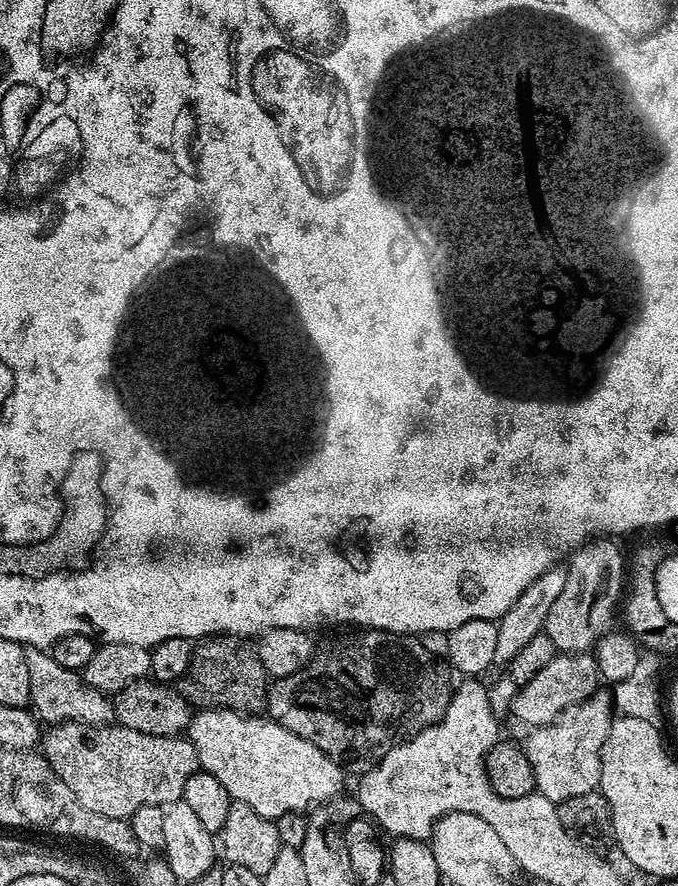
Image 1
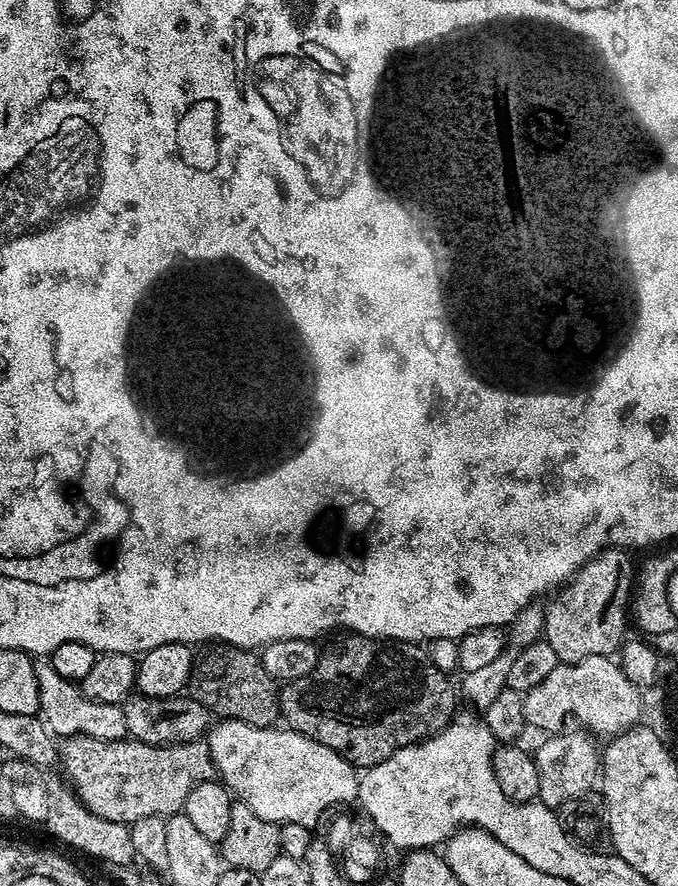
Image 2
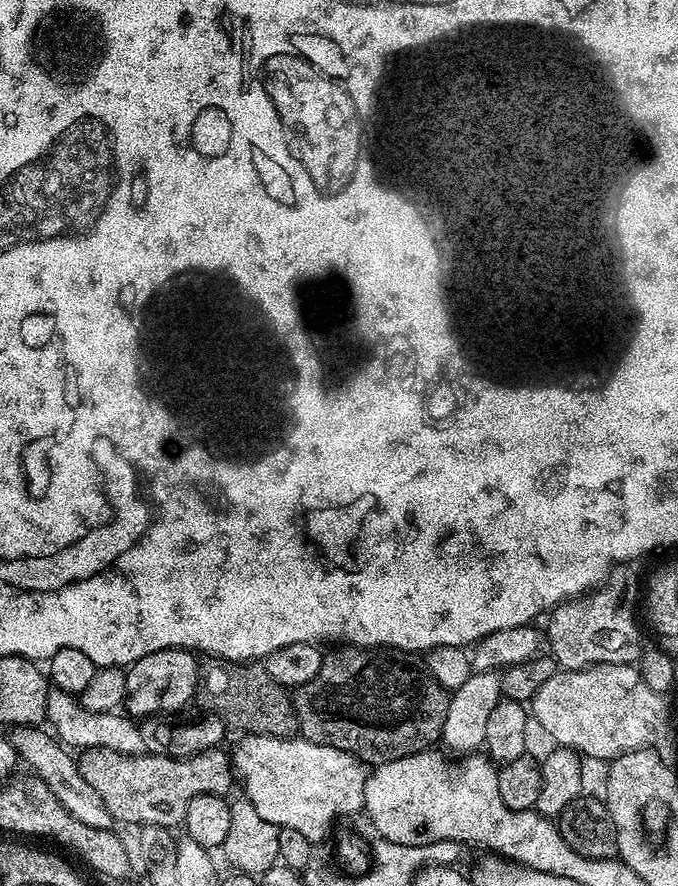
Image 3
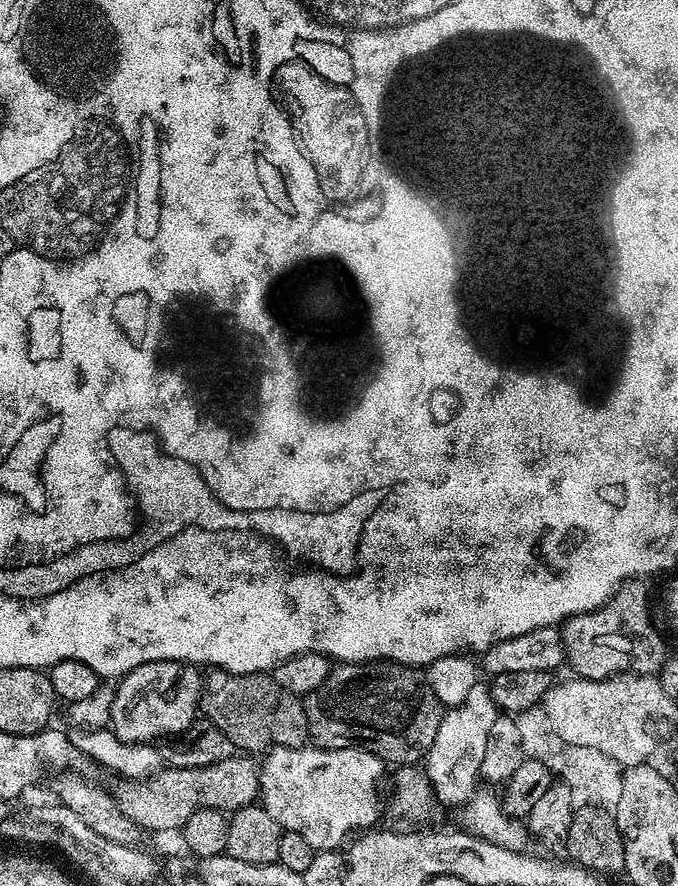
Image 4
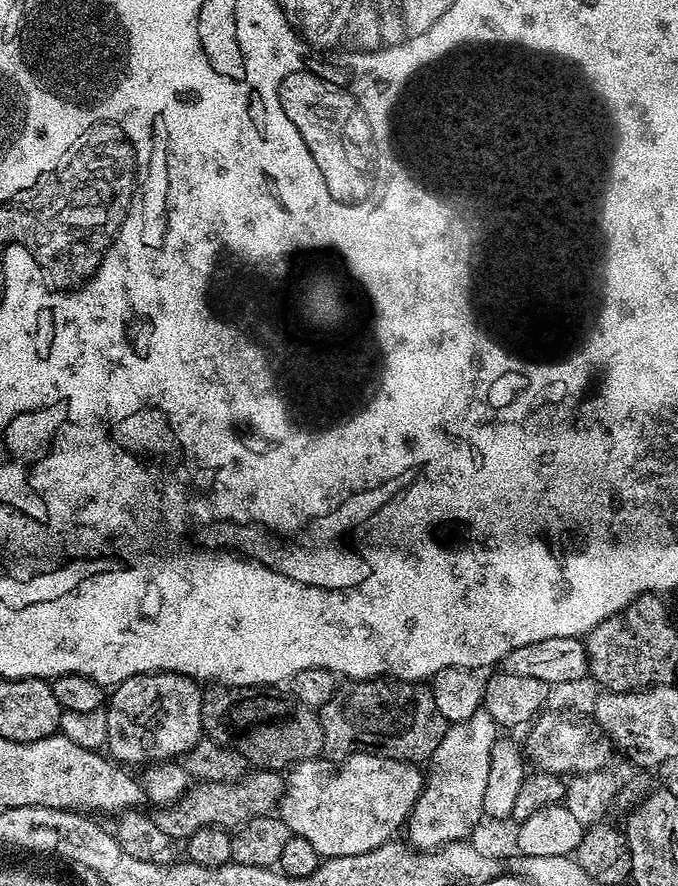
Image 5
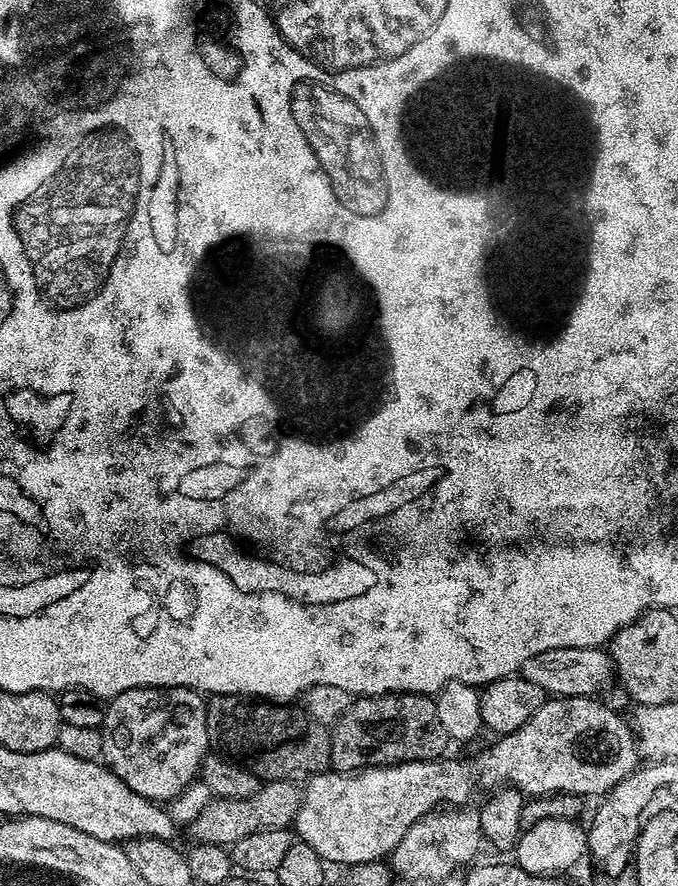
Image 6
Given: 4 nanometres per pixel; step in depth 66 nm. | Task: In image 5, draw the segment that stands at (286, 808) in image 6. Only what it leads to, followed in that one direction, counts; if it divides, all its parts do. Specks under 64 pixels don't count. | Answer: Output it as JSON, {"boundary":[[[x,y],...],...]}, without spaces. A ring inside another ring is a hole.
{"boundary":[[[252,770],[233,782],[223,780],[212,782],[205,780],[189,787],[171,807],[161,807],[154,819],[158,830],[171,836],[173,841],[187,841],[194,830],[202,828],[222,828],[235,830],[241,824],[250,822],[259,816],[267,816],[279,805],[280,796],[284,792],[284,779],[276,770]]]}

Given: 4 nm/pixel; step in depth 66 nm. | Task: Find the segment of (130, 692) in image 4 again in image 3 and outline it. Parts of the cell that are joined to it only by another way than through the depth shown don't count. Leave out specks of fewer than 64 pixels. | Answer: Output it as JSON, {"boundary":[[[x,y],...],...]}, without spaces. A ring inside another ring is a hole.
{"boundary":[[[167,648],[166,650],[154,650],[150,654],[146,654],[146,658],[138,658],[138,662],[127,665],[126,668],[126,712],[129,717],[132,718],[156,718],[161,714],[160,712],[180,712],[188,703],[192,700],[192,695],[197,695],[198,685],[200,682],[200,669],[202,667],[201,661],[199,660],[197,653],[186,649],[186,648]]]}

